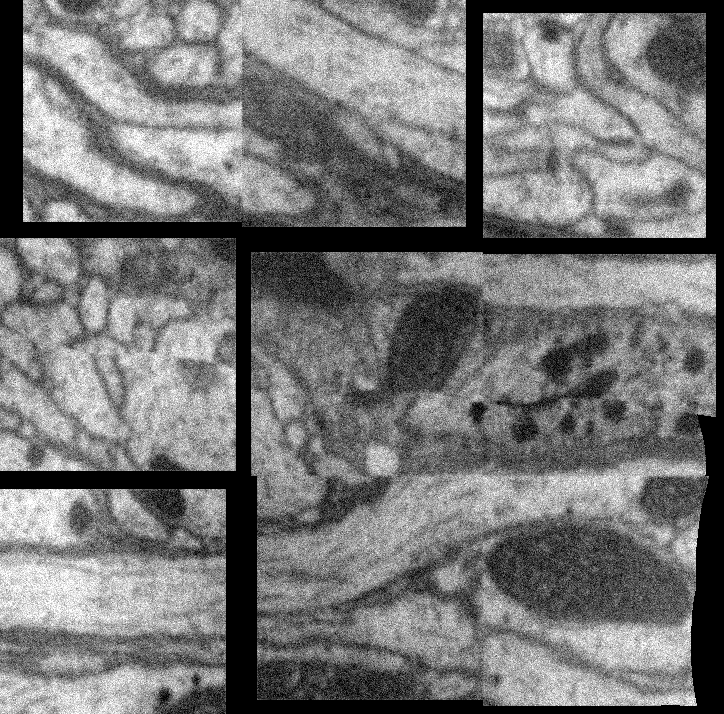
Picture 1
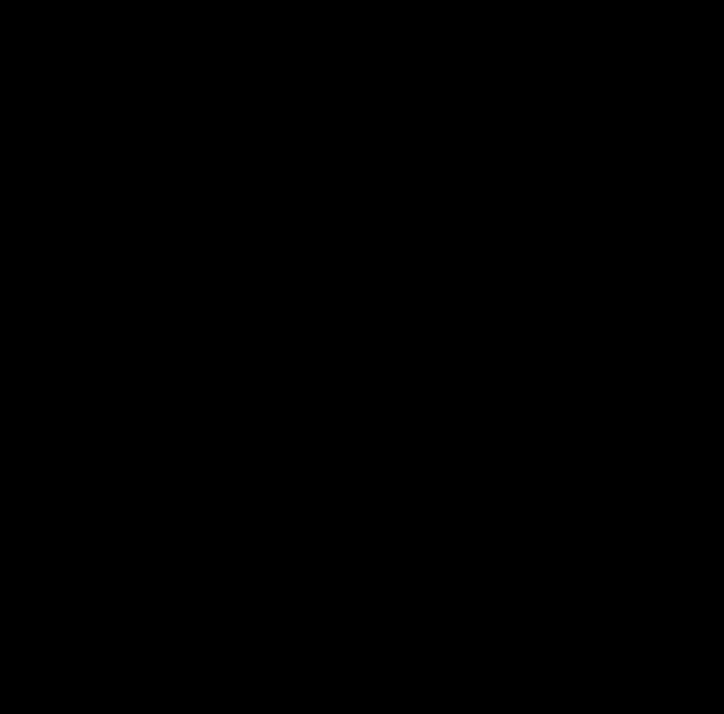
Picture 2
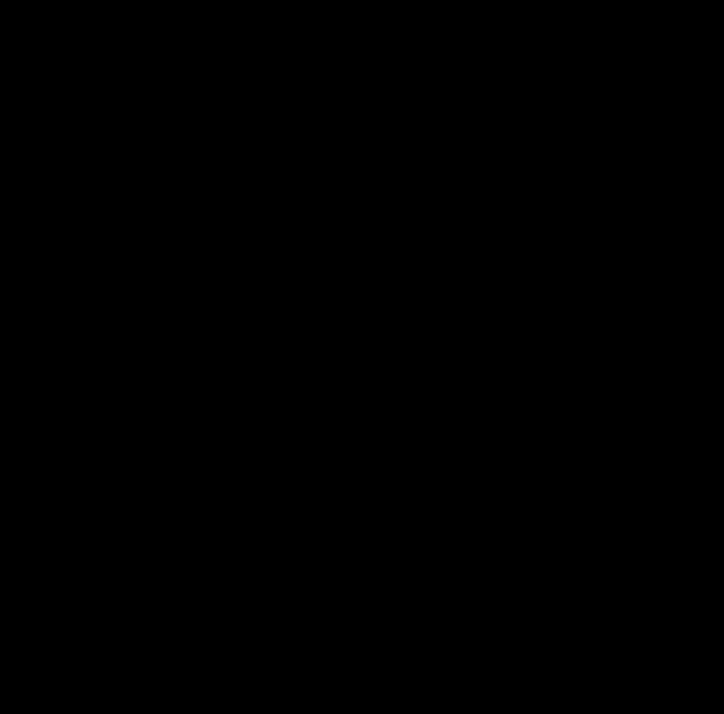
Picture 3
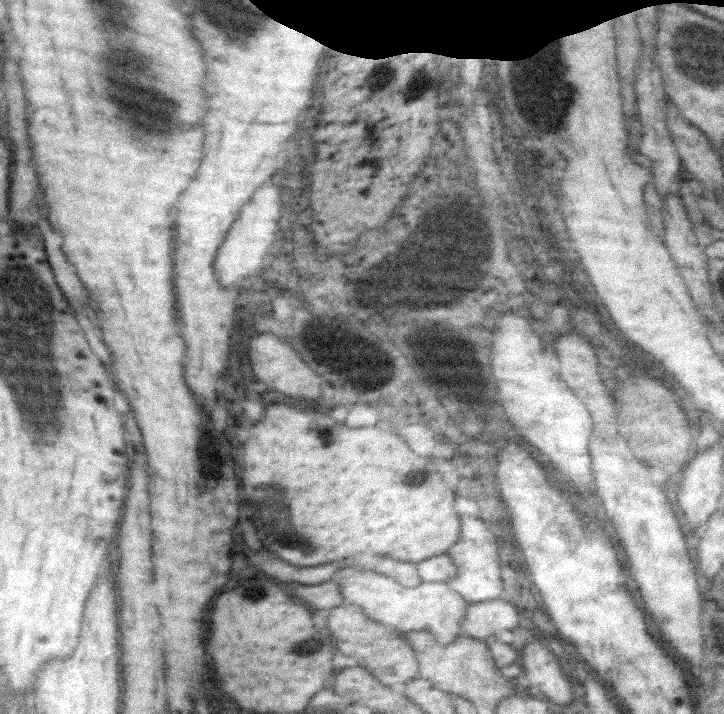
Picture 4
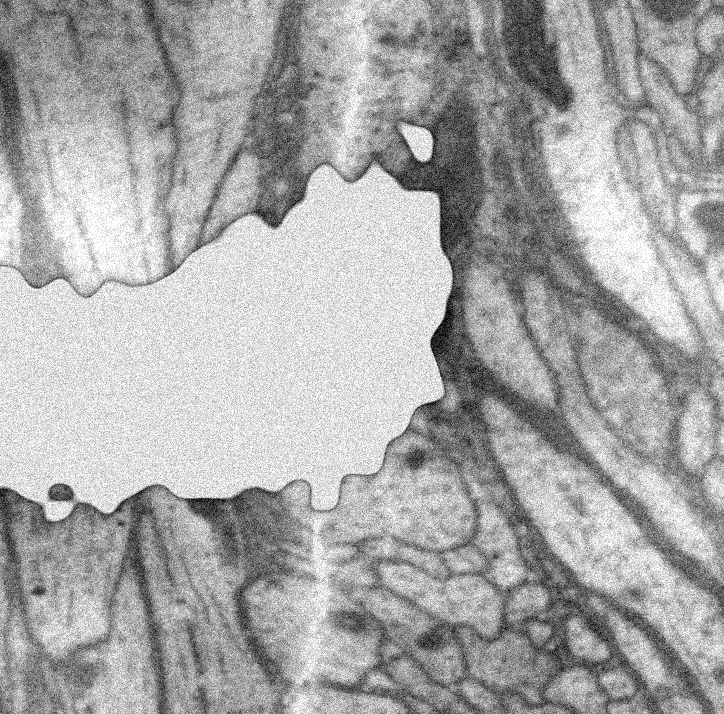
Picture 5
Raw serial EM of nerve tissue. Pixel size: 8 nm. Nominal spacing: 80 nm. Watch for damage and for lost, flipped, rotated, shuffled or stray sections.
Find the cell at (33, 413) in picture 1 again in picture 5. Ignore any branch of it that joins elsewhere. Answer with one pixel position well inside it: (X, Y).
(440, 653)

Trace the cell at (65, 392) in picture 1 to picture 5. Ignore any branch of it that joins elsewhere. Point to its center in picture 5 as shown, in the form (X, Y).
(475, 600)

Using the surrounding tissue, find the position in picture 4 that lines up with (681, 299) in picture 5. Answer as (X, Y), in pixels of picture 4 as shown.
(713, 353)

